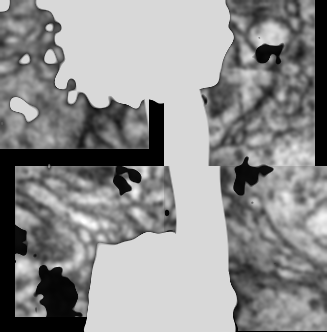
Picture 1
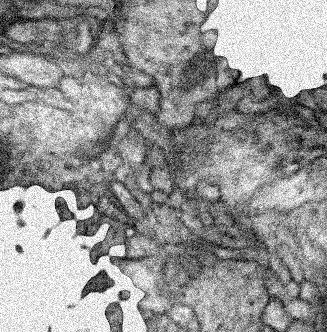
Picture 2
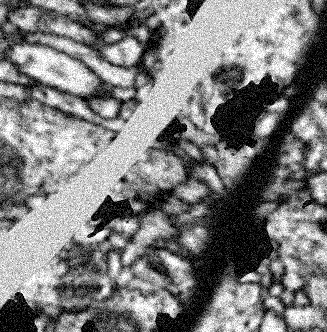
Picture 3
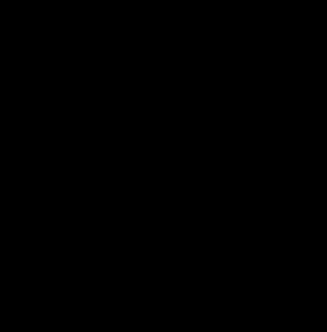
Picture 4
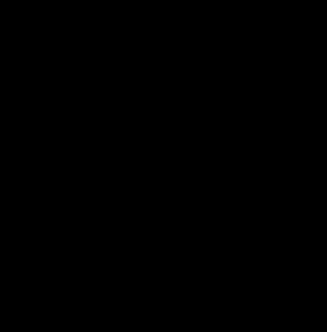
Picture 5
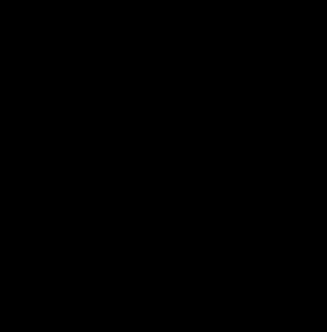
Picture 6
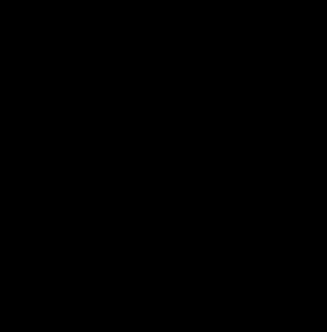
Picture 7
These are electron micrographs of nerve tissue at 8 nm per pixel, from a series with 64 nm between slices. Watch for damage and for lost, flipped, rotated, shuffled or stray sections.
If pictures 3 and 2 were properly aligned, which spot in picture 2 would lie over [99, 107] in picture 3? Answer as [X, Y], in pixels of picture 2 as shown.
[68, 94]

